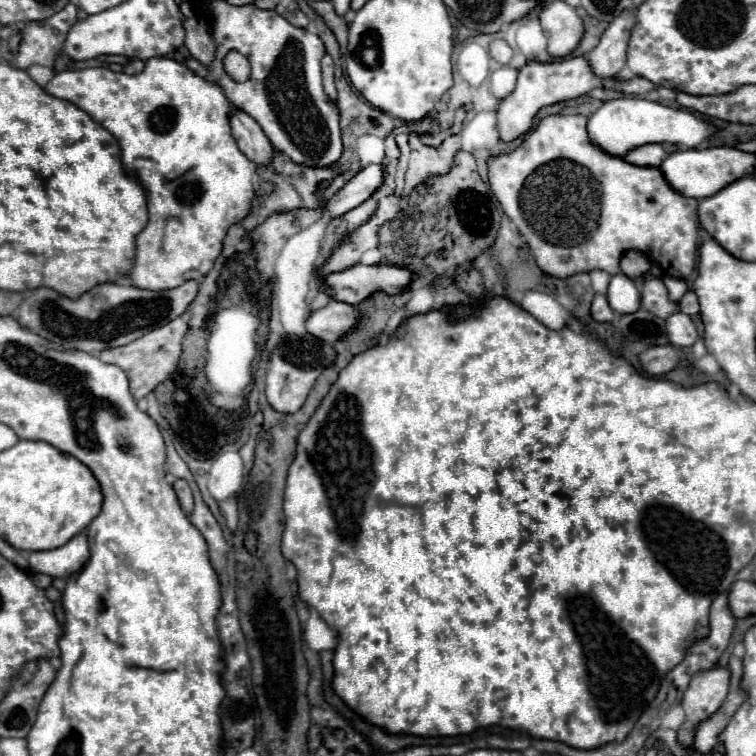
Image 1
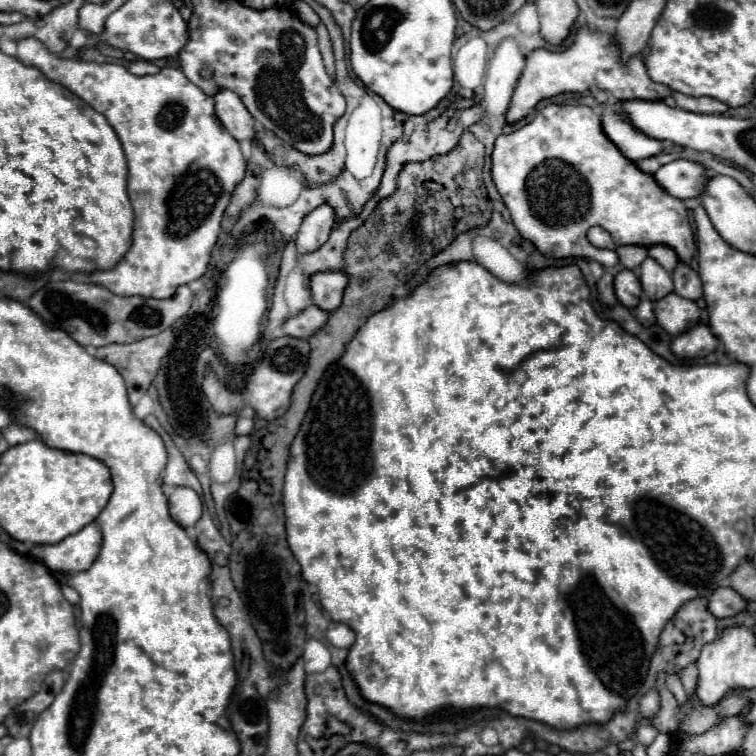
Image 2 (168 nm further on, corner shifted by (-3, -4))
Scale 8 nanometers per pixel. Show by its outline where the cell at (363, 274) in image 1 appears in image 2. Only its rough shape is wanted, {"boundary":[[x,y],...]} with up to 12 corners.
{"boundary":[[313,274],[313,304],[333,312],[341,304],[347,276]]}

